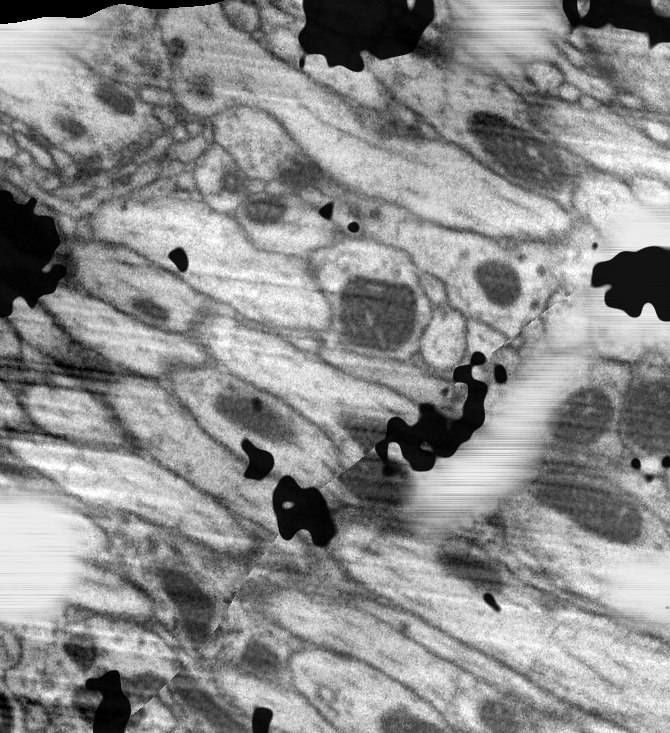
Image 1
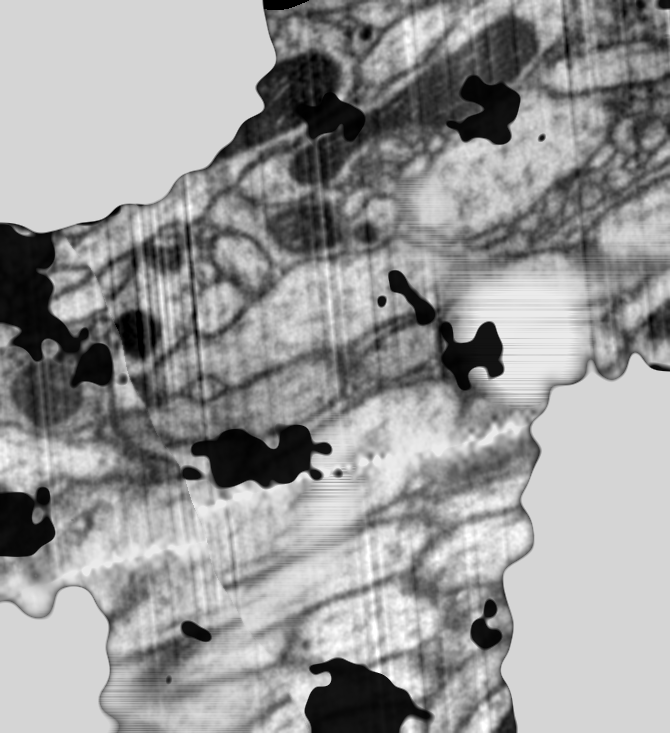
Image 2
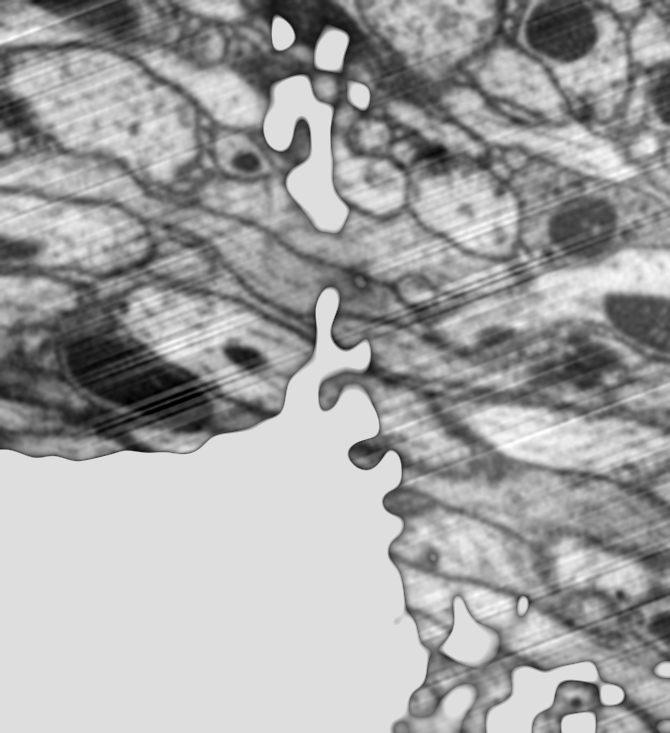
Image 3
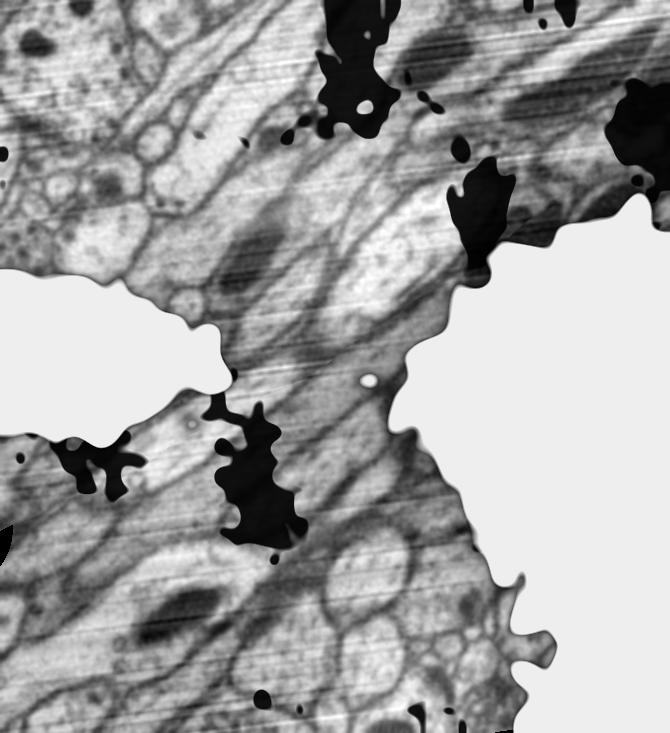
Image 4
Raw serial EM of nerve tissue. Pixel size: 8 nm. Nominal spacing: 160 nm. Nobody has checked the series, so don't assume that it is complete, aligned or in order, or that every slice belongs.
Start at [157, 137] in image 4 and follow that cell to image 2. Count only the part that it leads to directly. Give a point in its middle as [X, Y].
[238, 258]

